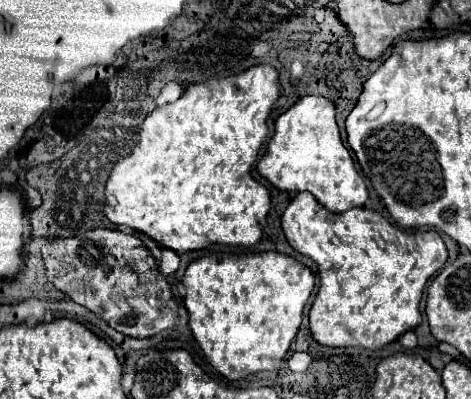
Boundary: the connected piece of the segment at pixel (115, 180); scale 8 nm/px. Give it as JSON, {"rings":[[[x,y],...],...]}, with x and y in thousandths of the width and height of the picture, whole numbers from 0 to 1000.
{"rings":[[[546,163],[546,168],[533,168],[516,183],[503,183],[503,188],[490,188],[482,198],[448,198],[448,203],[435,203],[435,208],[418,208],[418,213],[401,213],[393,223],[393,233],[384,238],[384,248],[376,248],[372,258],[355,258],[355,263],[342,263],[333,268],[325,283],[316,283],[299,313],[299,328],[295,328],[295,358],[278,373],[278,383],[270,393],[261,393],[240,424],[236,424],[236,439],[227,449],[227,464],[223,464],[223,544],[248,564],[248,569],[274,569],[282,579],[295,579],[295,584],[308,584],[312,594],[321,594],[325,604],[333,604],[338,614],[372,629],[372,634],[401,634],[401,629],[431,629],[439,624],[444,614],[516,614],[516,619],[533,619],[541,609],[554,604],[554,584],[558,584],[558,564],[563,564],[563,544],[571,534],[571,514],[575,514],[575,499],[571,499],[571,479],[546,459],[533,439],[533,419],[541,414],[546,393],[550,393],[550,373],[567,343],[567,293],[575,283],[575,268],[580,258],[588,253],[592,243],[592,188],[588,178],[575,168],[575,163]]]}

